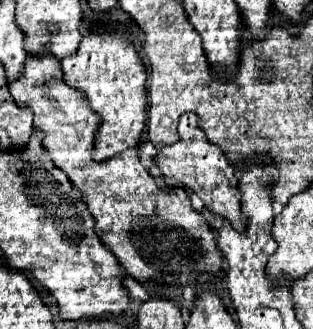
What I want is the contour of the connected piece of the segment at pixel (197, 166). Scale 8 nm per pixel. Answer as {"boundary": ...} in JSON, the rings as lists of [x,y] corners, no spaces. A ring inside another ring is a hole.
{"boundary":[[[184,113],[178,123],[178,135],[180,141],[174,145],[166,145],[158,151],[156,163],[166,179],[171,179],[171,187],[183,187],[194,191],[206,205],[208,211],[224,217],[230,221],[230,225],[236,231],[246,231],[248,217],[242,213],[240,203],[240,191],[238,191],[238,179],[234,175],[234,167],[228,163],[224,153],[218,145],[212,145],[202,129],[198,129],[198,117],[196,113]]]}

